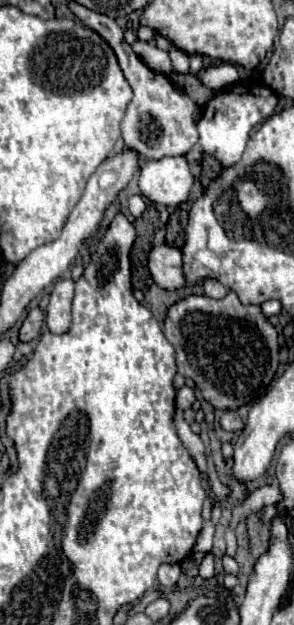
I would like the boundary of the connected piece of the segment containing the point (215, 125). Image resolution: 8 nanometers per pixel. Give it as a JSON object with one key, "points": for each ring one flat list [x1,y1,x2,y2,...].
{"points":[[234,84,228,90,214,92,210,102,206,104,202,120,198,122,200,140,196,142,196,146,192,146,190,152,186,152,188,162,202,164,202,158,208,154,216,158,222,164,222,168,234,166,244,154,246,142,250,138,250,130,256,124,262,124,268,116,272,116,276,106,278,106,278,96,266,84,244,84,244,86]]}

